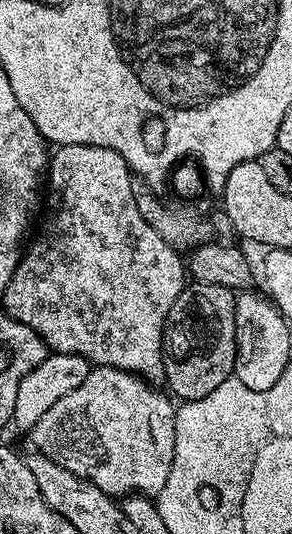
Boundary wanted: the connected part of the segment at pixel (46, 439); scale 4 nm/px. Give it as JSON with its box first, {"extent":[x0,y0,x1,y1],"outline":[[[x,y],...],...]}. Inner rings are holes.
{"extent":[28,366,176,496],"outline":[[[94,366],[80,388],[56,400],[36,421],[28,438],[37,453],[96,484],[105,494],[157,496],[168,484],[176,452],[176,406],[163,394],[137,374]]]}

